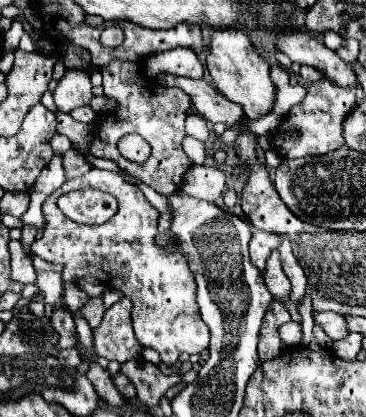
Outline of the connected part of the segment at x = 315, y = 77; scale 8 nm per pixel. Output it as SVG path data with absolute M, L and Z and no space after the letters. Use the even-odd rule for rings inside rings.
M302 66L302 68L300 68L300 78L302 78L302 84L318 82L318 80L322 80L322 72L320 72L320 70L314 70L314 68L310 68L310 66Z

